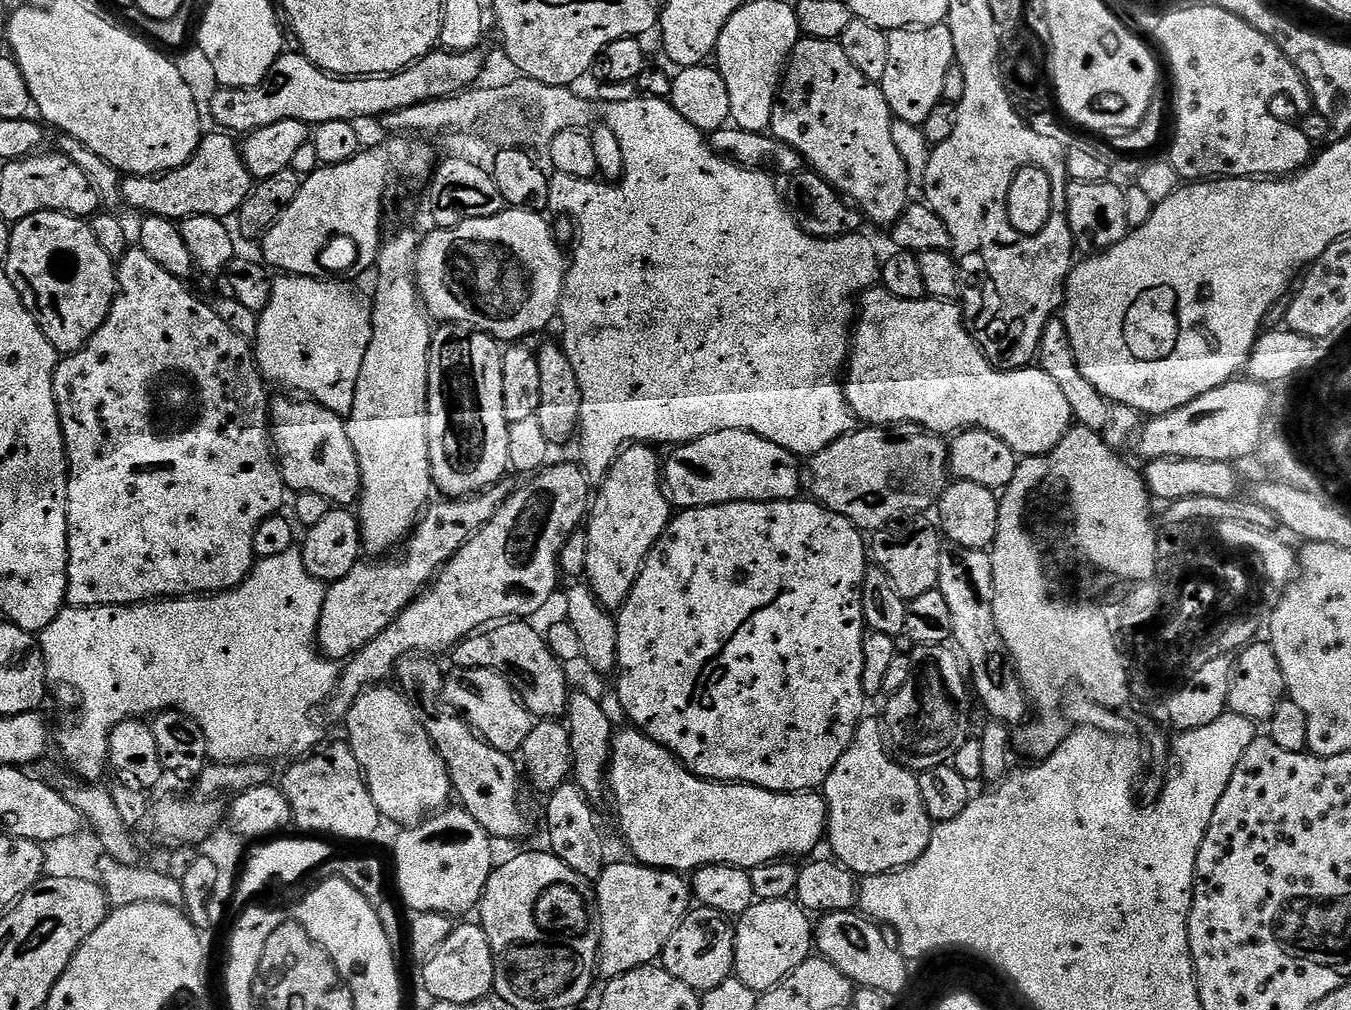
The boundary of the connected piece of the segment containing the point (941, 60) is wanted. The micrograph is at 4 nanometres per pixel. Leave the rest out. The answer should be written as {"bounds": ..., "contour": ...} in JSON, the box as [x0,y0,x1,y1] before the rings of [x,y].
{"bounds":[879,23,956,126],"contour":[[[943,23],[931,24],[928,28],[893,28],[888,32],[888,41],[890,50],[886,78],[879,80],[880,89],[895,119],[922,126],[926,118],[930,118],[934,106],[938,106],[944,100],[942,86],[946,83],[946,74],[956,62],[954,38],[950,34],[947,23]]]}

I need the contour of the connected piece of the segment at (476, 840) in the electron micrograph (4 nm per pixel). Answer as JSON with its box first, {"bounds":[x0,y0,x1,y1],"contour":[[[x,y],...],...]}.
{"bounds":[396,806,494,918],"contour":[[[463,806],[445,807],[443,810],[429,815],[423,822],[408,826],[396,840],[396,884],[400,887],[400,896],[413,913],[440,912],[443,916],[464,918],[468,911],[475,909],[486,890],[486,882],[490,878],[494,861],[492,847],[494,841]]]}

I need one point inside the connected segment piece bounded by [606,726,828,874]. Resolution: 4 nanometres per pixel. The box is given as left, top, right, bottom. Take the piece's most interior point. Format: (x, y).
(670, 818)

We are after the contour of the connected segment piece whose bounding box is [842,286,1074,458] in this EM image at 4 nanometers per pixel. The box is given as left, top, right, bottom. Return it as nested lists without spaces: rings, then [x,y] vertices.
[[[882,286],[868,289],[858,300],[858,319],[854,324],[854,335],[850,341],[850,355],[846,365],[846,375],[843,377],[844,396],[848,400],[848,405],[852,407],[852,413],[856,415],[857,421],[863,422],[868,426],[889,426],[888,424],[900,424],[905,420],[908,426],[919,426],[933,434],[959,434],[965,430],[973,428],[982,428],[985,432],[994,434],[1014,450],[1017,457],[1040,456],[1047,457],[1054,451],[1055,447],[1062,442],[1062,438],[1067,434],[1068,429],[1074,424],[1070,402],[1062,395],[1062,390],[1058,387],[1058,382],[1050,378],[1039,366],[1029,366],[1026,368],[1013,368],[1005,370],[997,368],[987,356],[981,345],[977,344],[975,336],[972,335],[969,325],[966,323],[966,317],[959,303],[950,300],[933,300],[925,298],[922,300],[903,300],[894,294],[890,294]]]

